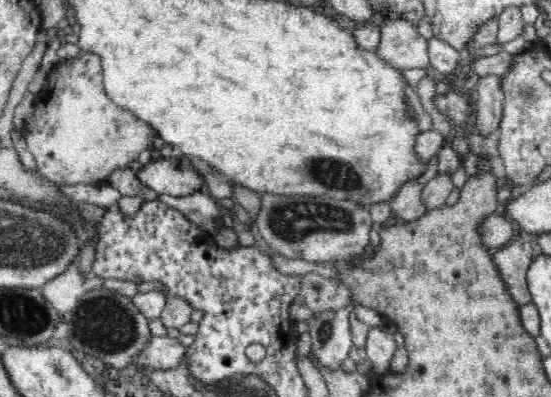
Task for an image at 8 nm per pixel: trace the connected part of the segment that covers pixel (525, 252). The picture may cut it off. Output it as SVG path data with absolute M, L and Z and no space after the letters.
M524 239L513 240L494 250L491 256L492 264L503 281L508 296L519 305L531 303L524 272L533 258L533 246L530 240Z

